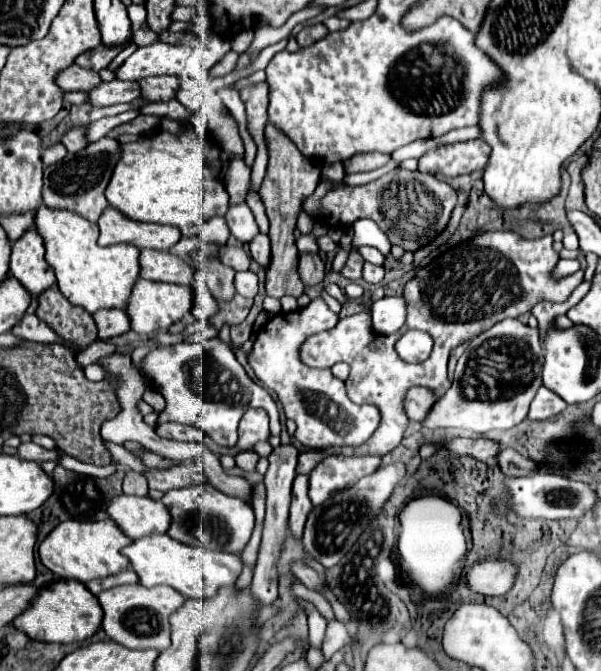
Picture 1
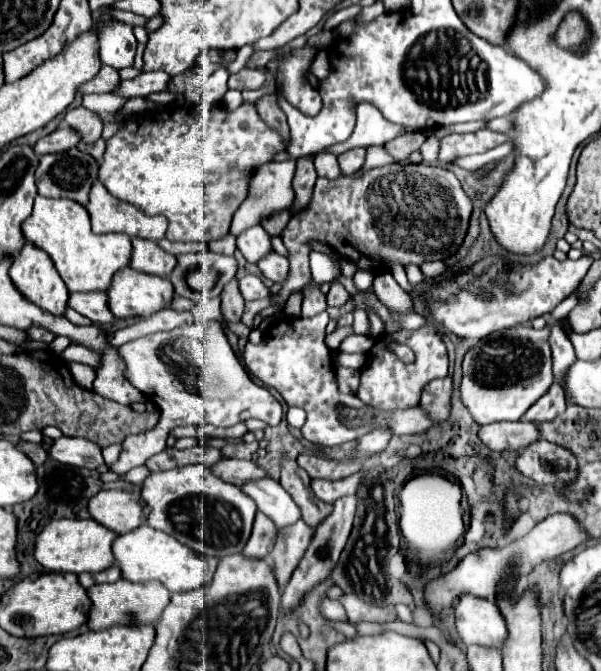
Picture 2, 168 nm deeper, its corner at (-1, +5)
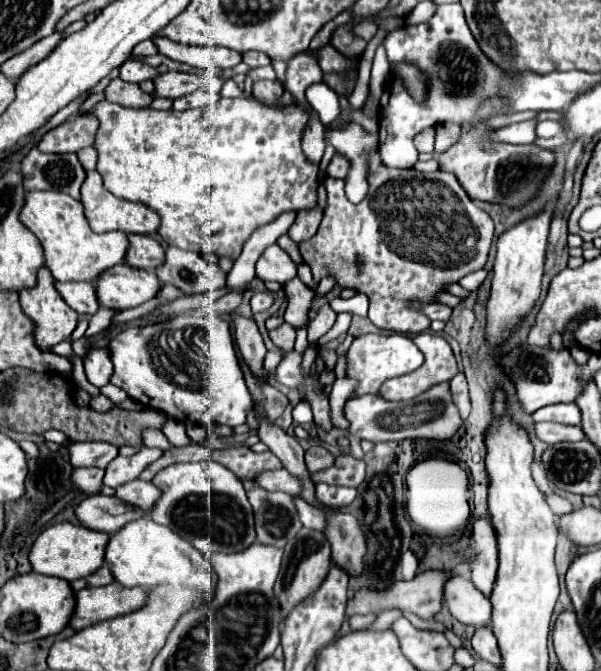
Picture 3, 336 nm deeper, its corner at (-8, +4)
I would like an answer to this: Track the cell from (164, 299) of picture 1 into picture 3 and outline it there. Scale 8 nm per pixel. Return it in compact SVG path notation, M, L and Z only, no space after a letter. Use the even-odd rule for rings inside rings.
M125 263L101 273L93 285L99 305L109 309L137 307L155 297L161 289L161 281L153 271L135 269Z

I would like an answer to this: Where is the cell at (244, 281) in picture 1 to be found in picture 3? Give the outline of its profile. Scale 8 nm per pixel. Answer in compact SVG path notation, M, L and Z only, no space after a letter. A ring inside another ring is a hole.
M255 291L251 297L251 309L253 313L261 313L267 311L273 305L273 293L269 291Z

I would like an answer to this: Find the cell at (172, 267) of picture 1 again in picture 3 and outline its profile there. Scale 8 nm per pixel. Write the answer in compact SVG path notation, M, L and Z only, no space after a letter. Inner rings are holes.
M127 235L129 249L125 255L125 263L137 269L155 271L165 261L163 247L149 235Z

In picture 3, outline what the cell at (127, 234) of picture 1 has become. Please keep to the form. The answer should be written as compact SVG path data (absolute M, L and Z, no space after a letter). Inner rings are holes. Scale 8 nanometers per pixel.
M89 171L87 179L81 185L81 203L85 207L85 219L89 223L89 227L95 233L105 233L105 231L123 231L123 233L141 233L141 235L149 235L155 233L159 227L159 215L149 209L143 203L133 203L133 201L125 201L125 199L117 199L113 197L101 181L101 175L97 171Z

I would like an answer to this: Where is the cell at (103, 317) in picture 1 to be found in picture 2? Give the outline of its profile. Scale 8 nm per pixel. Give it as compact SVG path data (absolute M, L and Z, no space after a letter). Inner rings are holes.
M80 292L80 294L70 294L68 306L72 306L76 312L84 314L86 318L90 318L94 324L100 324L100 326L112 324L116 320L114 314L110 312L106 292Z

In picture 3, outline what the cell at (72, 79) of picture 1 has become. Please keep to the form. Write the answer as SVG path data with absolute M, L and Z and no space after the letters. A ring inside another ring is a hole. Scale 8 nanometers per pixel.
M113 79L109 83L109 87L105 89L105 97L109 103L117 103L117 105L125 105L125 107L133 107L133 109L139 109L139 107L149 107L153 97L147 95L145 91L141 91L139 85L129 85L121 79Z

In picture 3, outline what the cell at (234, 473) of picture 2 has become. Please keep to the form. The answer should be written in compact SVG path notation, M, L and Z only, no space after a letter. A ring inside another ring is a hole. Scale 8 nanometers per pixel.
M277 469L277 471L267 471L257 477L259 485L267 491L285 491L291 495L301 495L301 479L291 477L289 471Z

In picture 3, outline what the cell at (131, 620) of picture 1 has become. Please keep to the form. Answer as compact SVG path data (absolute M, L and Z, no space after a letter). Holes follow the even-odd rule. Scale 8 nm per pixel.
M109 583L103 587L85 587L75 593L75 609L69 619L69 627L81 631L93 623L107 621L129 611L143 607L147 601L147 589L123 587Z

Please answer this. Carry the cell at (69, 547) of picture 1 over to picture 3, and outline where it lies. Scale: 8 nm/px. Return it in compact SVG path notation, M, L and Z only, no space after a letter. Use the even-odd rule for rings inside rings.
M57 523L41 531L41 535L35 539L35 543L29 549L29 563L35 573L59 577L65 581L85 579L91 573L95 573L105 561L103 561L103 549L109 541L109 535L85 529L81 525L71 523Z

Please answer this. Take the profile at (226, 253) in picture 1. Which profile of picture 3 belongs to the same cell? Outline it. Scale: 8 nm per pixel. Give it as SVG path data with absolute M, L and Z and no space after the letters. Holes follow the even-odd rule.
M169 247L165 261L155 269L161 283L171 283L183 293L209 293L225 287L225 273L209 265L199 253Z

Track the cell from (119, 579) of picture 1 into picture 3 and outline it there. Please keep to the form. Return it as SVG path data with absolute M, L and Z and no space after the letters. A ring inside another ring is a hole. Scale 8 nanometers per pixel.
M101 565L101 567L99 567L93 575L89 575L85 581L87 581L91 587L101 587L101 585L113 583L113 575L111 575L109 565Z

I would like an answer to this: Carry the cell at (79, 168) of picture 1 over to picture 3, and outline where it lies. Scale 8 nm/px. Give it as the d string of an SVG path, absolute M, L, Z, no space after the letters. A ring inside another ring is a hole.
M37 147L21 159L21 173L25 191L53 189L75 199L79 199L79 189L85 181L85 171L75 153L49 155L41 153Z

